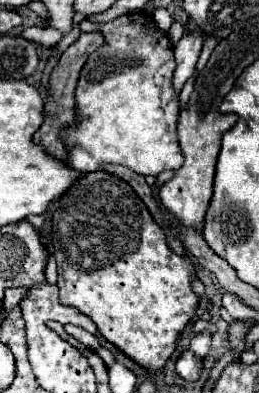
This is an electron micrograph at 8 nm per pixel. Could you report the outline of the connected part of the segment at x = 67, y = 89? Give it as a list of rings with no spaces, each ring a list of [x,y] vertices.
[[[99,31],[81,33],[81,35],[77,37],[77,41],[75,41],[71,47],[67,47],[67,51],[61,55],[57,67],[53,69],[53,73],[51,73],[51,77],[49,77],[49,93],[47,93],[45,111],[43,111],[45,119],[43,119],[43,125],[39,127],[39,131],[33,135],[33,143],[41,145],[45,153],[49,153],[51,157],[59,159],[59,161],[65,163],[65,165],[69,165],[69,155],[67,155],[65,145],[63,145],[63,141],[61,141],[61,137],[59,137],[59,131],[61,131],[61,127],[65,127],[65,123],[73,121],[73,117],[75,117],[75,101],[73,101],[73,99],[75,99],[75,87],[77,87],[77,81],[79,81],[79,73],[81,73],[85,61],[89,59],[89,55],[91,55],[95,49],[99,49],[99,47],[103,45],[103,41],[105,41],[105,37],[103,37],[103,33],[99,33]]]

